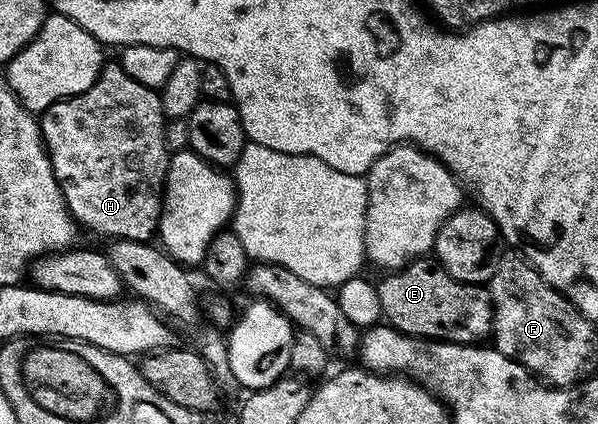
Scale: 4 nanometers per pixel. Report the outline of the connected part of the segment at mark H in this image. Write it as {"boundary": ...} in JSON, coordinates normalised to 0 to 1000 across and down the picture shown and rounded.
{"boundary":[[[197,151],[174,153],[156,208],[102,236],[64,281],[72,344],[120,517],[177,566],[253,571],[273,500],[273,441],[279,436],[283,361],[276,349],[276,271],[266,212],[229,198]]]}

